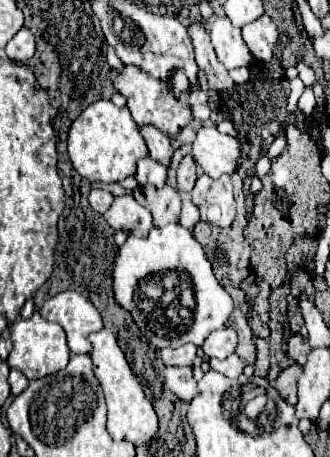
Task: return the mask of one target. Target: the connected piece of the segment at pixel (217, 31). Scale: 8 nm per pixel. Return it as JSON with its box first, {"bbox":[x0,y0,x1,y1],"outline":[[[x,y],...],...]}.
{"bbox":[211,16,251,68],"outline":[[[217,16],[211,26],[211,44],[215,48],[217,60],[227,68],[247,66],[251,60],[251,52],[241,38],[241,30],[235,28],[227,16]]]}

